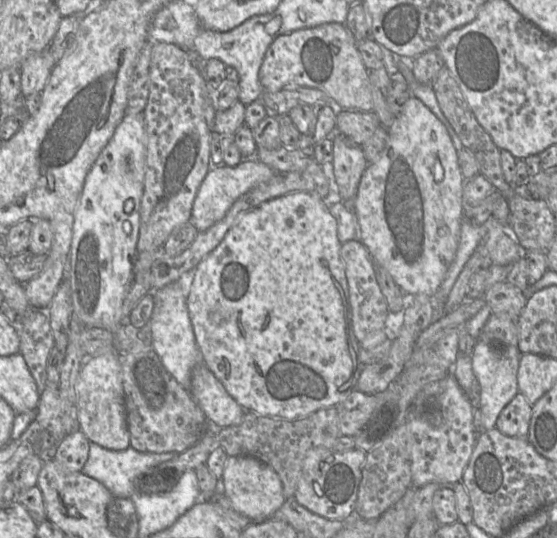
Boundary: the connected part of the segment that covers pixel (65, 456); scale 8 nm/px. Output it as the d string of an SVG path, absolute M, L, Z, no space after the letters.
M75 430L57 445L53 459L70 472L80 472L88 459L90 443L82 431Z

